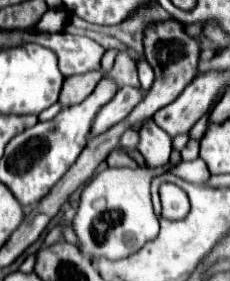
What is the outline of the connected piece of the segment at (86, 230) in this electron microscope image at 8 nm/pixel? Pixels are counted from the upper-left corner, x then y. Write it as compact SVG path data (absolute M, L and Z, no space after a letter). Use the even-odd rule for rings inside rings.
M169 163L158 169L150 167L118 167L104 169L96 177L92 177L80 197L78 211L72 219L72 229L78 237L80 251L86 257L104 257L110 261L124 259L136 253L144 243L152 241L158 235L158 217L152 209L150 199L150 183L156 175L161 175L173 165ZM100 241L100 243L98 243Z

